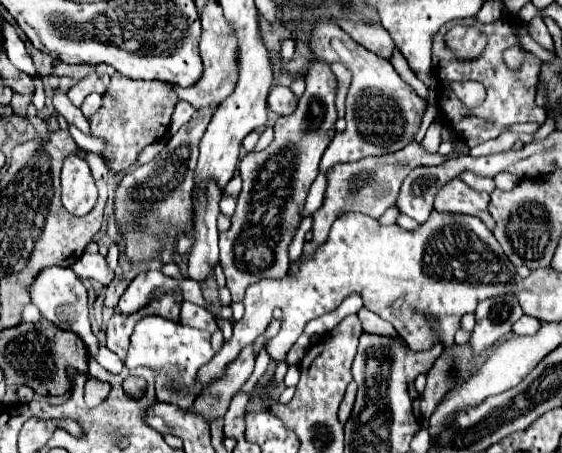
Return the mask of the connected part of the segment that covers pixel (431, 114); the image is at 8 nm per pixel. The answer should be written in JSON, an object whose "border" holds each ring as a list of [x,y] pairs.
{"border":[[[429,104],[429,106],[427,106],[427,110],[425,110],[425,116],[423,116],[421,128],[419,128],[419,132],[415,134],[415,142],[421,142],[421,140],[423,140],[423,136],[425,136],[425,132],[427,132],[429,124],[431,124],[431,122],[437,118],[437,114],[439,114],[437,106],[435,106],[435,104]]]}

